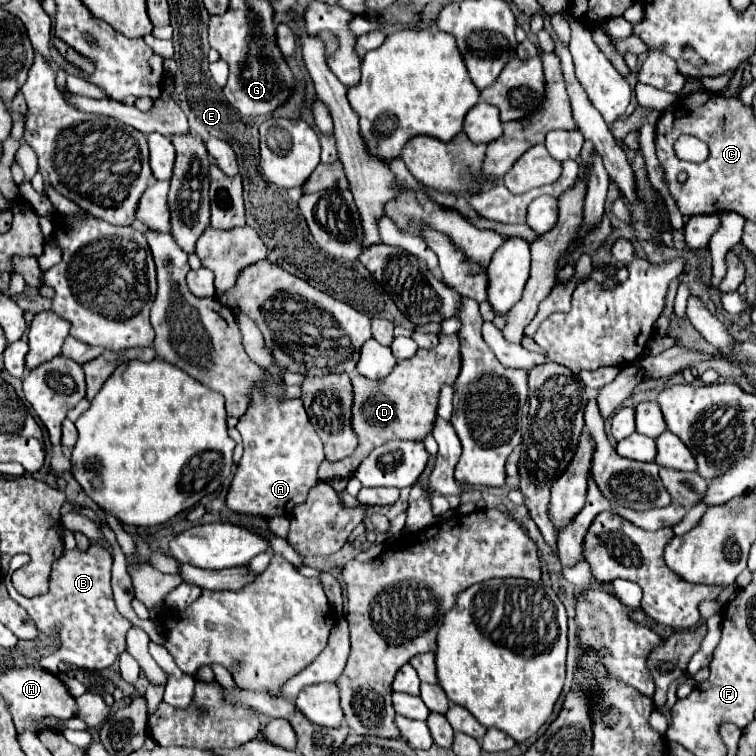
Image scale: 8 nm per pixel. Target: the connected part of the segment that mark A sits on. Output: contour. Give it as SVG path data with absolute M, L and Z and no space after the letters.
M278 365L278 369L282 383L264 369L266 375L252 385L248 411L236 425L244 439L244 455L226 495L226 507L232 513L252 519L272 519L276 515L290 517L292 509L302 505L310 489L318 483L318 467L324 461L322 441L314 431L302 401L286 397L286 367Z

